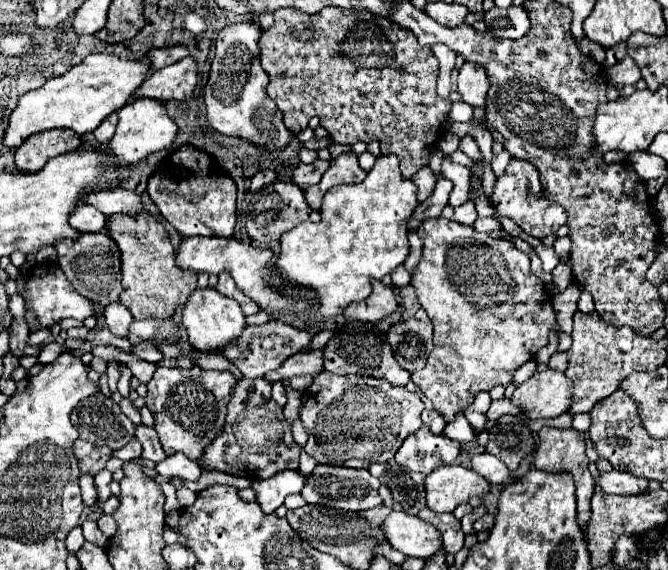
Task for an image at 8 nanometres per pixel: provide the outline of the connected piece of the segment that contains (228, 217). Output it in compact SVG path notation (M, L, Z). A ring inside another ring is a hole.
M184 144L172 152L162 166L162 172L154 172L148 178L148 194L152 202L160 208L162 216L178 230L180 236L222 236L230 238L236 224L236 184L224 172L220 172L214 160L190 146ZM174 172L180 172L174 176ZM186 172L186 174L182 174Z

